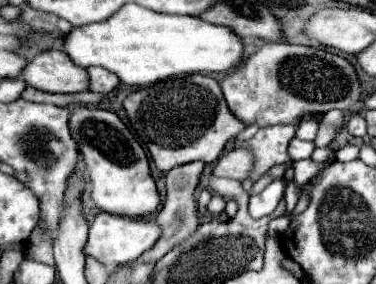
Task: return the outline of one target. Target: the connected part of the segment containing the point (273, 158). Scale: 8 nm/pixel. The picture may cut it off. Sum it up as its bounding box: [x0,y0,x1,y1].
[234,123,300,181]

